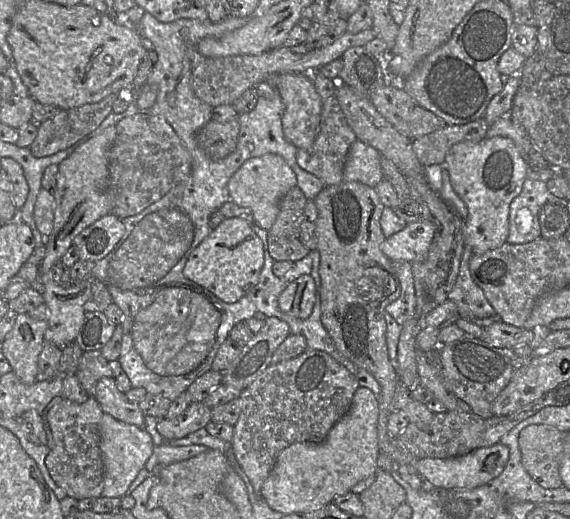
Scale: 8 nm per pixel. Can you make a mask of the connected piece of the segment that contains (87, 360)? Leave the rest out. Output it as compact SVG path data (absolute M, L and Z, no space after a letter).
M101 350L84 351L76 375L89 396L94 396L97 382L103 377L113 377L109 361Z

